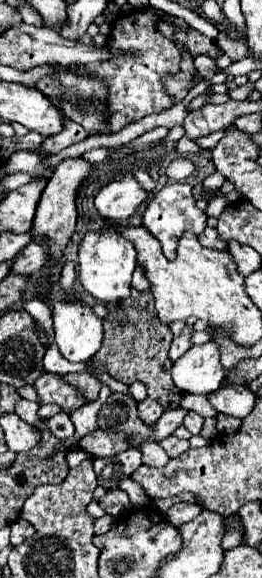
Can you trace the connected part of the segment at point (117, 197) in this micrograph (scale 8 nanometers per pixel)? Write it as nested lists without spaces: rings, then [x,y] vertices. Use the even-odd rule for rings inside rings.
[[[128,174],[102,186],[94,198],[94,204],[102,218],[126,222],[130,216],[136,214],[138,206],[146,198],[148,192],[138,184],[138,180],[132,174]]]

